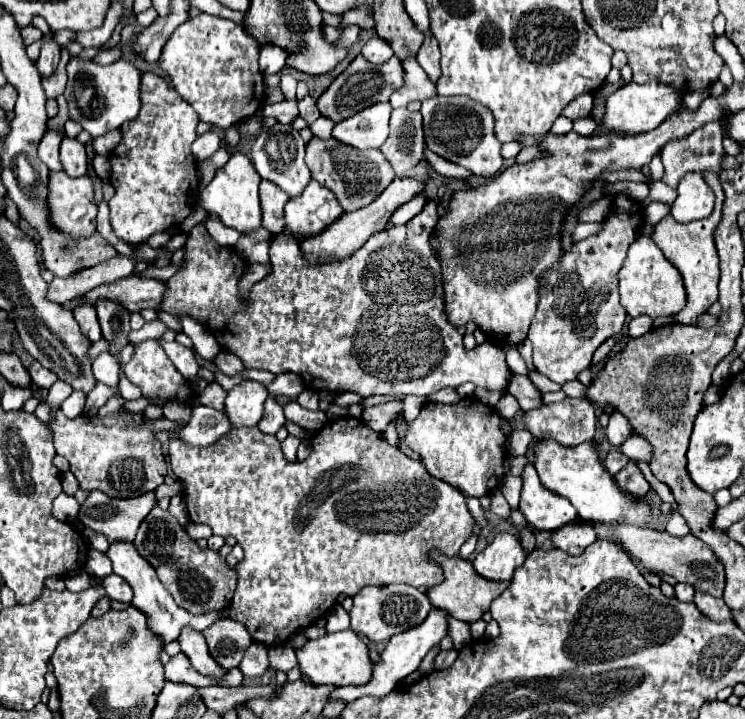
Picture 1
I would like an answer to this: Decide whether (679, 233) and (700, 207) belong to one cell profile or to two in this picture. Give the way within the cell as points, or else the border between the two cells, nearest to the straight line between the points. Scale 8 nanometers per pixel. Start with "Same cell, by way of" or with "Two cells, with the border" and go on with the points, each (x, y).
Two cells, with the border (670, 213), (673, 219), (681, 223), (703, 220), (712, 215), (716, 198), (712, 187), (706, 182), (703, 173)

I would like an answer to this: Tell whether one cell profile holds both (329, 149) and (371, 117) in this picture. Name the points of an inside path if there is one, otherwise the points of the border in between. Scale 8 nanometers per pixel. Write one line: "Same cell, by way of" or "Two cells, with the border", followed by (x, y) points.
Two cells, with the border (332, 137), (338, 140), (338, 142), (341, 142), (343, 145), (353, 146), (354, 148), (357, 148), (361, 151), (380, 149)

